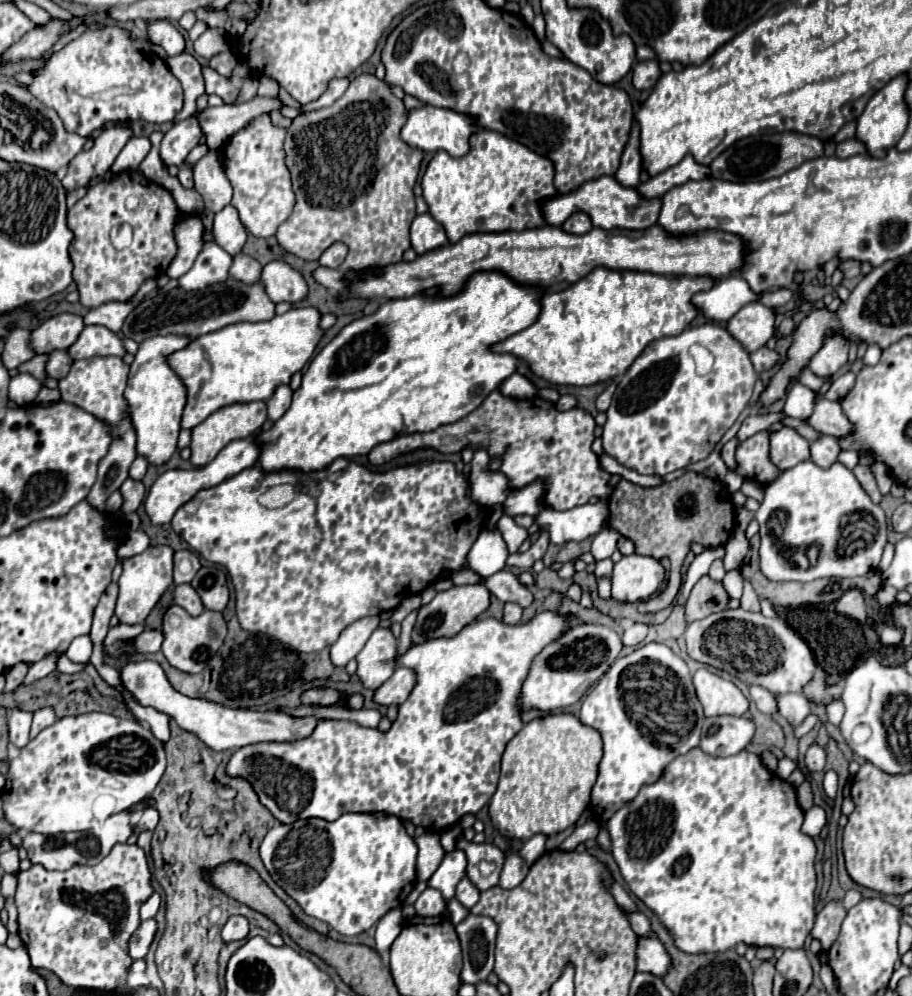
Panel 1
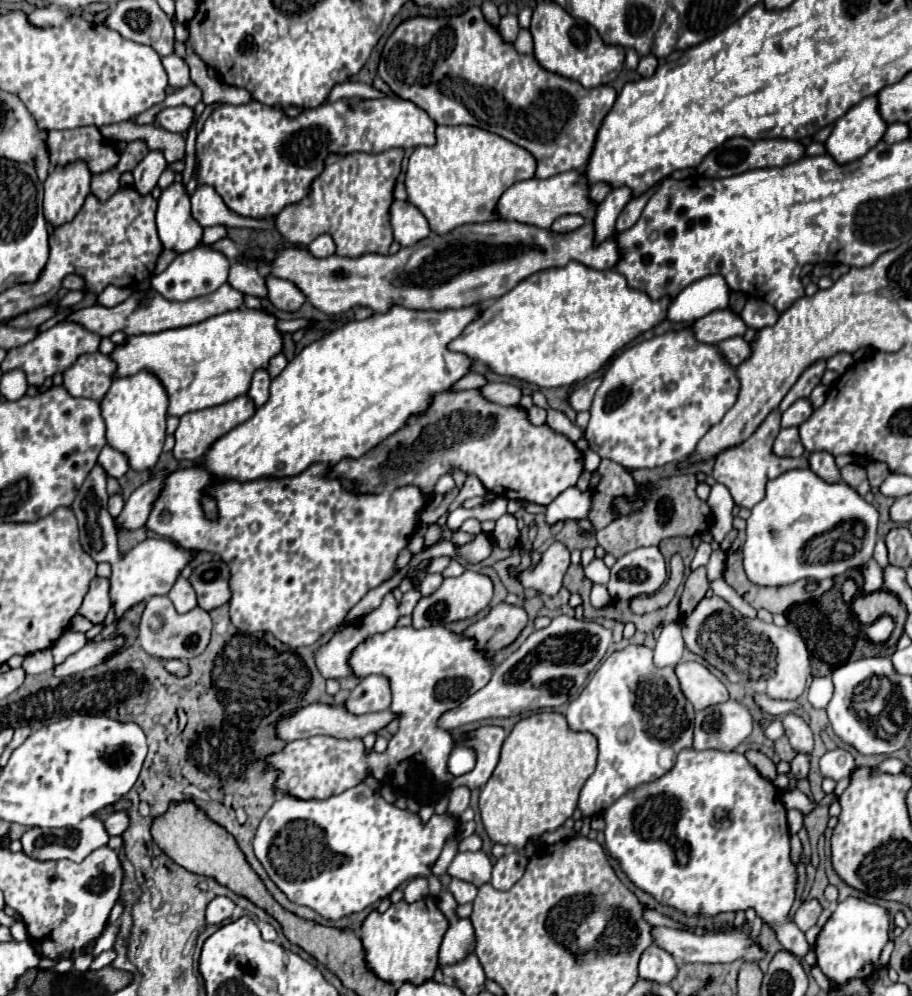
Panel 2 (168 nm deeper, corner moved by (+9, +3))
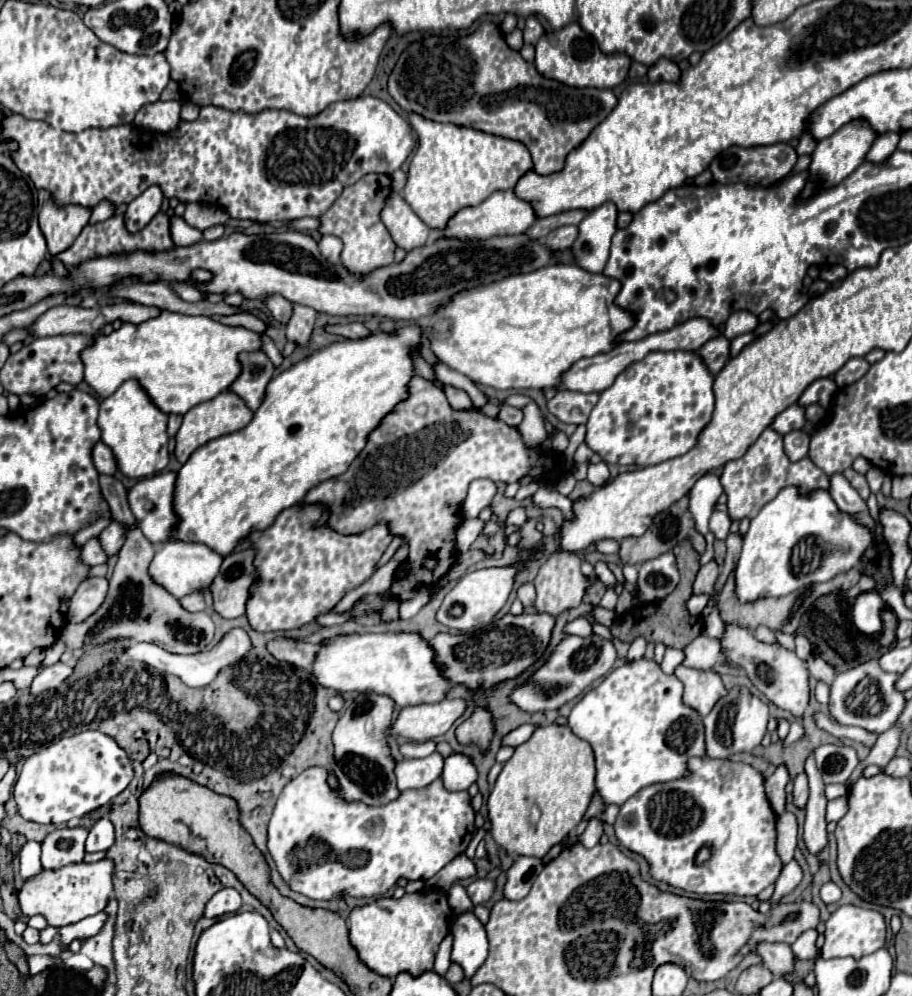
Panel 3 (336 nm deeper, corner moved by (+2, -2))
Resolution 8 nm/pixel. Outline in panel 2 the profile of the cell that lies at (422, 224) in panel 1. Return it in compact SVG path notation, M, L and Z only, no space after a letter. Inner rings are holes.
M395 200L389 208L389 222L393 228L393 238L401 246L411 246L429 236L429 224L425 216L409 202Z

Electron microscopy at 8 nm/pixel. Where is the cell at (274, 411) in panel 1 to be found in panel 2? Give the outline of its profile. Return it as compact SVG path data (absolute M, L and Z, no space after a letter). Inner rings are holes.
M259 368L255 374L253 374L253 380L249 384L249 398L255 402L255 406L263 406L267 400L269 400L269 384L271 384L271 378L267 374L265 368Z

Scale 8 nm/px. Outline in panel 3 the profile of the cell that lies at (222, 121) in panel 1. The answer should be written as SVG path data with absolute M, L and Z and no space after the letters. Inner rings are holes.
M156 101L156 105L146 105L136 113L134 125L146 131L170 133L180 125L180 103L178 101Z

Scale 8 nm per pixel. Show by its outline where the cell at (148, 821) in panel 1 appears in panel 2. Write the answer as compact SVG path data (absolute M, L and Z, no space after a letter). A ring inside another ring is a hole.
M113 812L107 820L103 820L103 824L109 836L121 836L123 830L129 826L129 816L125 812Z

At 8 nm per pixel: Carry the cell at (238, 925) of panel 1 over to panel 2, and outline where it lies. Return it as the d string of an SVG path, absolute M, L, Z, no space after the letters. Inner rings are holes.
M217 896L207 904L207 922L221 924L223 920L231 918L233 910L235 910L235 904L227 896Z

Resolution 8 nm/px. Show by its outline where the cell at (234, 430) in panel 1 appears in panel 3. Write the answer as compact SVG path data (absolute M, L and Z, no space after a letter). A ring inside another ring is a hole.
M232 391L222 393L220 397L216 397L216 399L212 399L212 401L206 401L204 405L196 405L196 409L190 409L190 411L184 415L182 427L180 427L178 435L176 435L176 451L174 451L176 459L178 459L180 463L186 463L186 461L190 459L190 455L192 455L198 447L202 447L202 445L206 445L208 441L218 439L218 437L222 437L222 435L228 435L228 433L234 433L234 431L244 429L244 427L252 421L252 417L254 417L254 413L250 411L250 407L248 407L240 397L236 397L236 393L232 393Z

